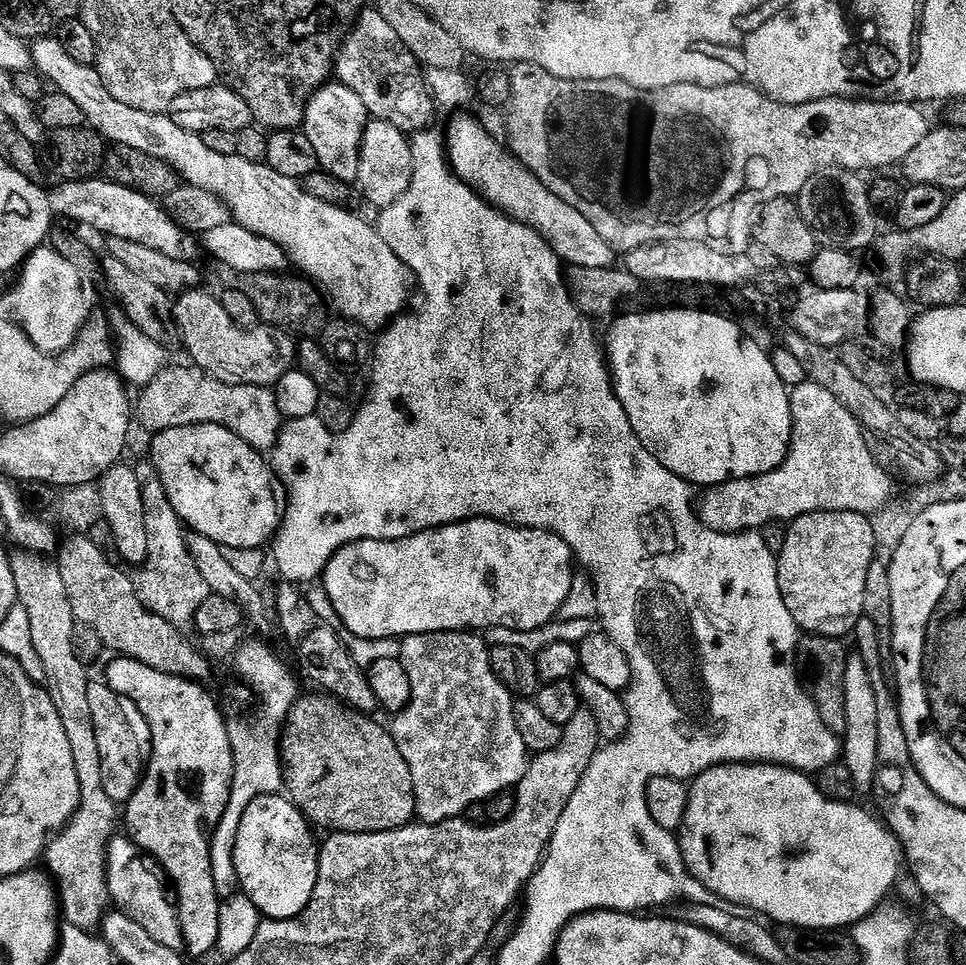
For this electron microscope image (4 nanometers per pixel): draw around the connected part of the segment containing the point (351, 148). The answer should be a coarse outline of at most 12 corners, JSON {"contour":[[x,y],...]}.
{"contour":[[328,82],[308,97],[302,131],[320,169],[357,181],[370,117]]}

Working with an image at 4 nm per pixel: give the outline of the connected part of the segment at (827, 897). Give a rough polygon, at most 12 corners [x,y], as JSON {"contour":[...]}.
{"contour":[[719,764],[678,833],[706,890],[844,930],[900,841],[805,773]]}

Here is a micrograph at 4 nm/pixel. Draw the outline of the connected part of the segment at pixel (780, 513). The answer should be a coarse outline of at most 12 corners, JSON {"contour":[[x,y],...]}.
{"contour":[[791,389],[781,468],[703,493],[716,532],[881,512],[893,477],[830,390]]}

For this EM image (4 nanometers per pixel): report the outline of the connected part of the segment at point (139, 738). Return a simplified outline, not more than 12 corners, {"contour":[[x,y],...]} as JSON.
{"contour":[[89,683],[102,786],[118,806],[152,756],[142,710]]}

